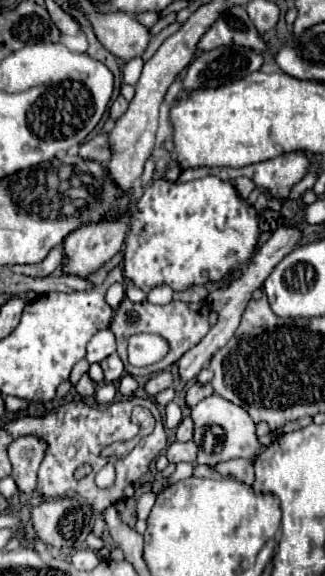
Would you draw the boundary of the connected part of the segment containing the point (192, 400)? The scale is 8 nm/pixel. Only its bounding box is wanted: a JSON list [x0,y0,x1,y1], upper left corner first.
[187,383,213,407]

